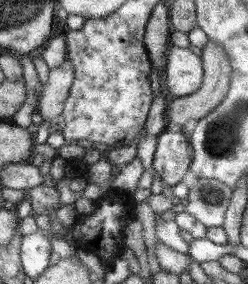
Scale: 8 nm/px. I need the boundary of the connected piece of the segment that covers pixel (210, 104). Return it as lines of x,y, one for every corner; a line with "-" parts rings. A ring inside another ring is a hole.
208,39
208,42
202,47
203,82
196,92
188,96
169,98
165,129
181,129
188,120
198,121
208,116
226,98
230,88
230,74
232,74
228,56
229,54
220,43

